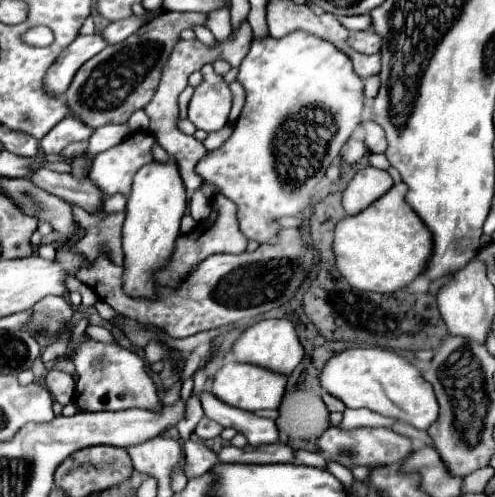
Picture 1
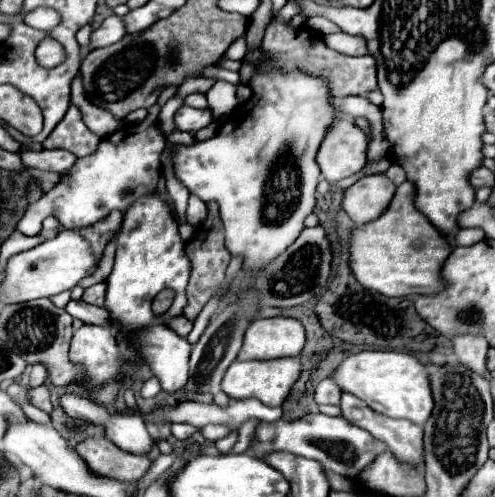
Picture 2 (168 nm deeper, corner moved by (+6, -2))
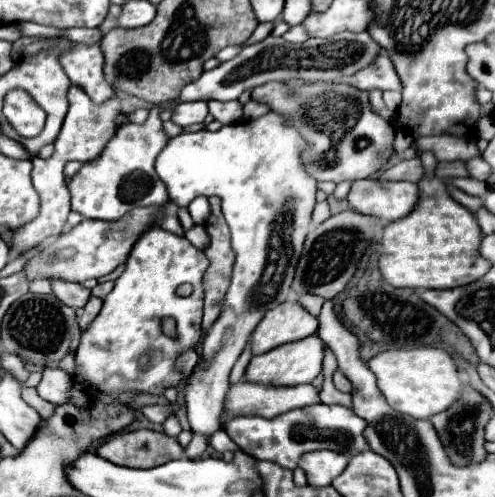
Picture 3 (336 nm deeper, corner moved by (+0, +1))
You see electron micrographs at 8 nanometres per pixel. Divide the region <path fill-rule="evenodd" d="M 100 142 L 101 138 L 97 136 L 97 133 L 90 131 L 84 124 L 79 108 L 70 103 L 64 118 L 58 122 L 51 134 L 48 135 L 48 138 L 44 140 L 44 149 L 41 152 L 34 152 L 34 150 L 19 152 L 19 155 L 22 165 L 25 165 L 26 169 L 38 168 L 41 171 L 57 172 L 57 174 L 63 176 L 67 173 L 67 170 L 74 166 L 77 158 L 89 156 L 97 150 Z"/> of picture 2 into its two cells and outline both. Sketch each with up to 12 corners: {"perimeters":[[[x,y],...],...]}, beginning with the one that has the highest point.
{"perimeters":[[[70,103],[43,147],[83,158],[97,150],[97,133]],[[64,149],[19,152],[26,169],[63,176],[77,156]]]}

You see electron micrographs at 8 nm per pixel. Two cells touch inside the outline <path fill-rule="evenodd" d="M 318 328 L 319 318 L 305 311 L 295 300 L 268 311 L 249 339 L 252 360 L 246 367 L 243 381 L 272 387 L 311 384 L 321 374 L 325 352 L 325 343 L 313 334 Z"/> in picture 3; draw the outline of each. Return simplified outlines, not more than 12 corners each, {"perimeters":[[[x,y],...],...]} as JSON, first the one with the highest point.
{"perimeters":[[[295,300],[264,315],[252,356],[311,337],[319,318]],[[312,334],[252,356],[243,381],[311,384],[325,343]]]}

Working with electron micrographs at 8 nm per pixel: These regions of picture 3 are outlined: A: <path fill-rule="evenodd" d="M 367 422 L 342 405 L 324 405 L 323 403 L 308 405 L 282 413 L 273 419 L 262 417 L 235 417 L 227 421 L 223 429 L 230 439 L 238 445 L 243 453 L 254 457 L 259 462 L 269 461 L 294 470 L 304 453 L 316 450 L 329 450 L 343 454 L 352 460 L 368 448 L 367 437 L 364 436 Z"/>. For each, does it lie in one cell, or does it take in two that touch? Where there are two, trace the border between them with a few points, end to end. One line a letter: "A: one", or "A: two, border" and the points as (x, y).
A: one

